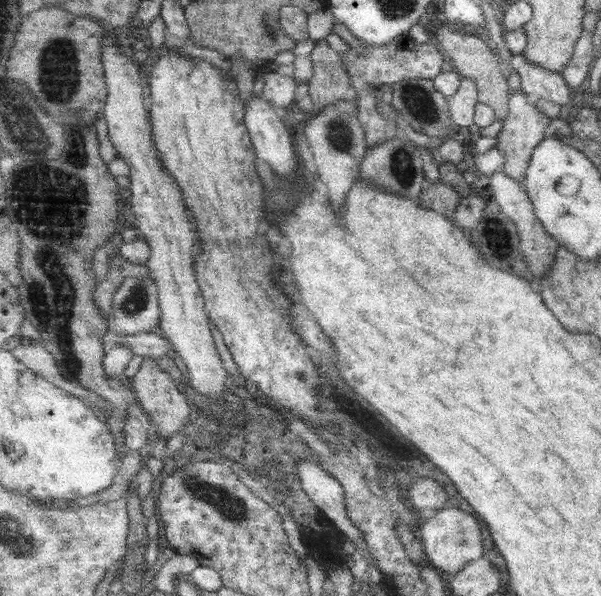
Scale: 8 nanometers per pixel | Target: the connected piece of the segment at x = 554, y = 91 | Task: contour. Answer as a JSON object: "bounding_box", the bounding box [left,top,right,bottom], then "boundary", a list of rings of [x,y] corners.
{"bounding_box":[508,53,576,116],"boundary":[[[523,53],[512,55],[508,66],[520,76],[522,91],[525,94],[538,94],[541,99],[559,104],[565,109],[566,116],[575,112],[576,107],[570,99],[570,87],[560,73],[536,66]]]}

